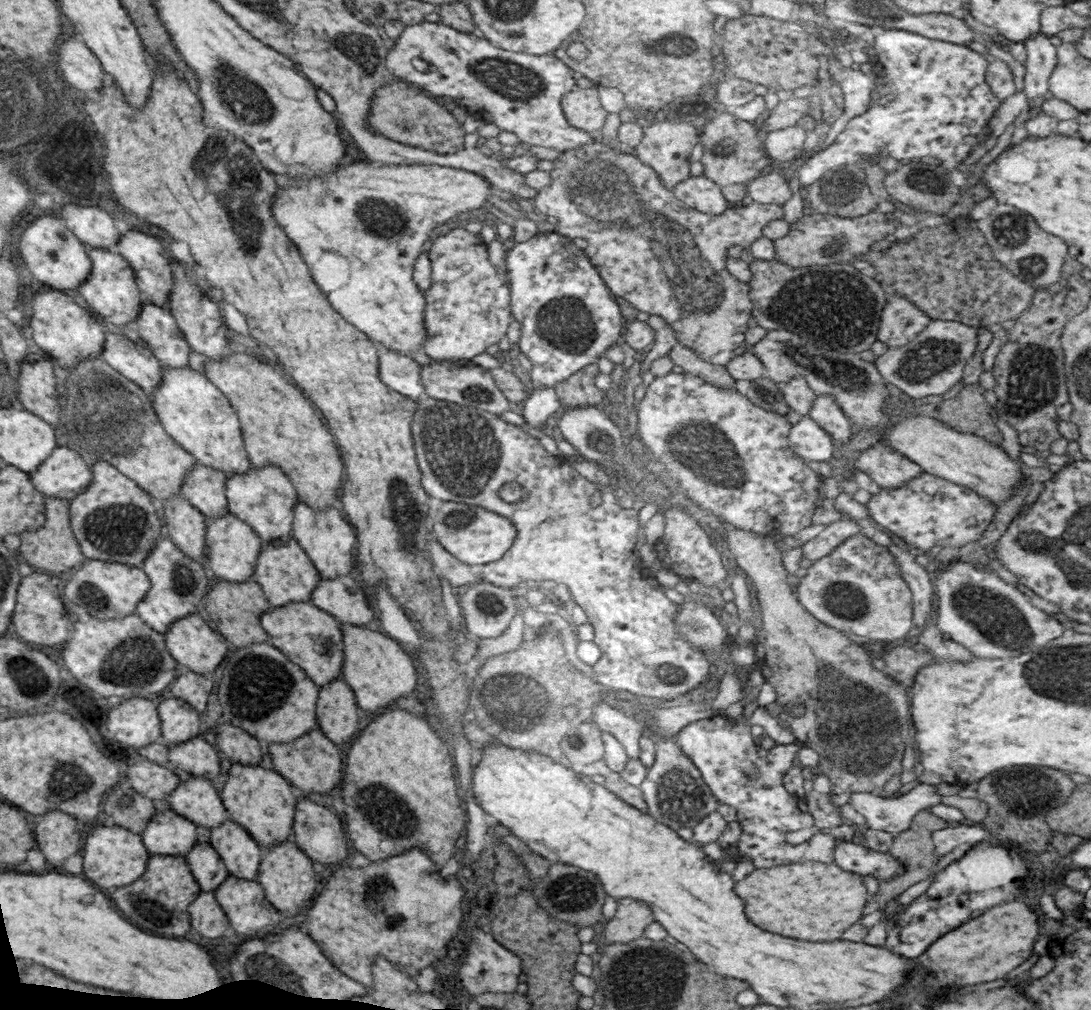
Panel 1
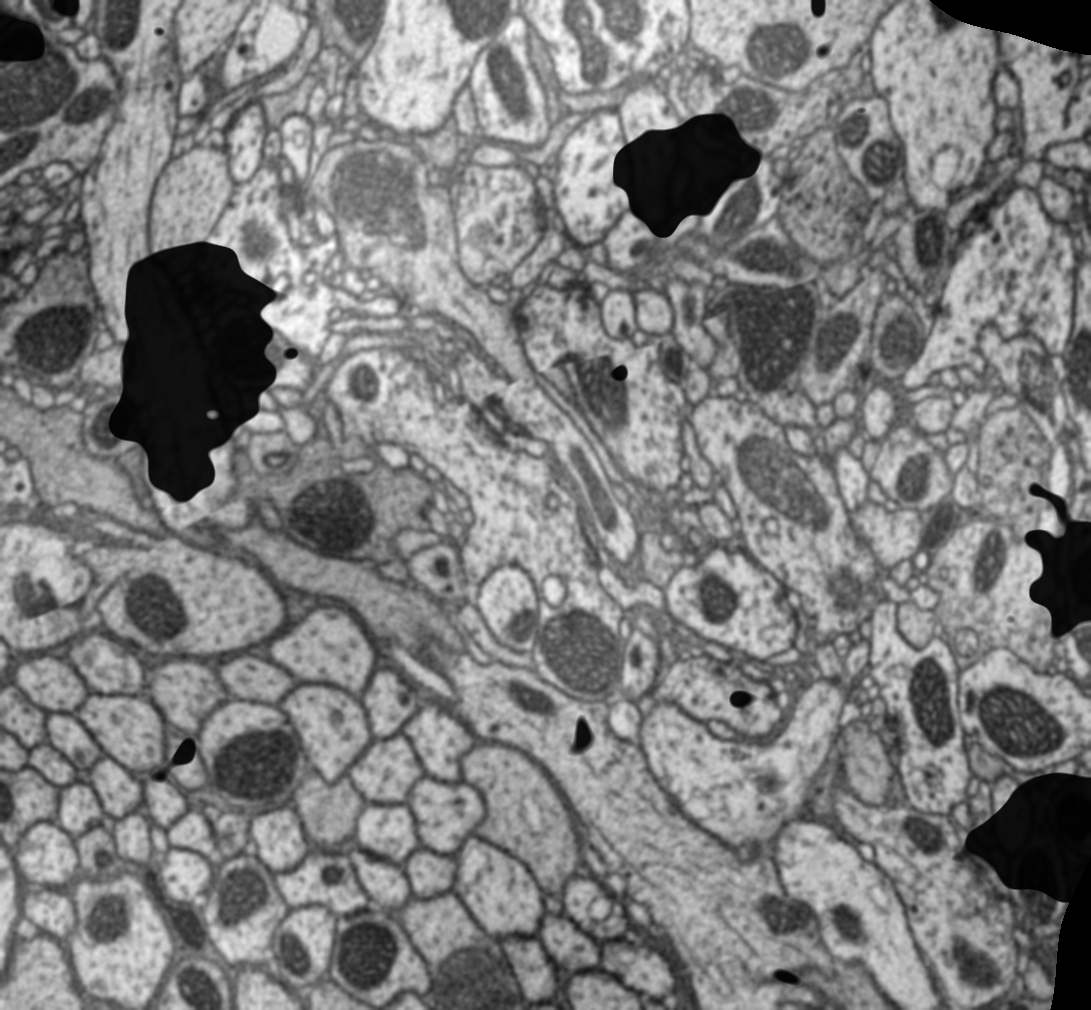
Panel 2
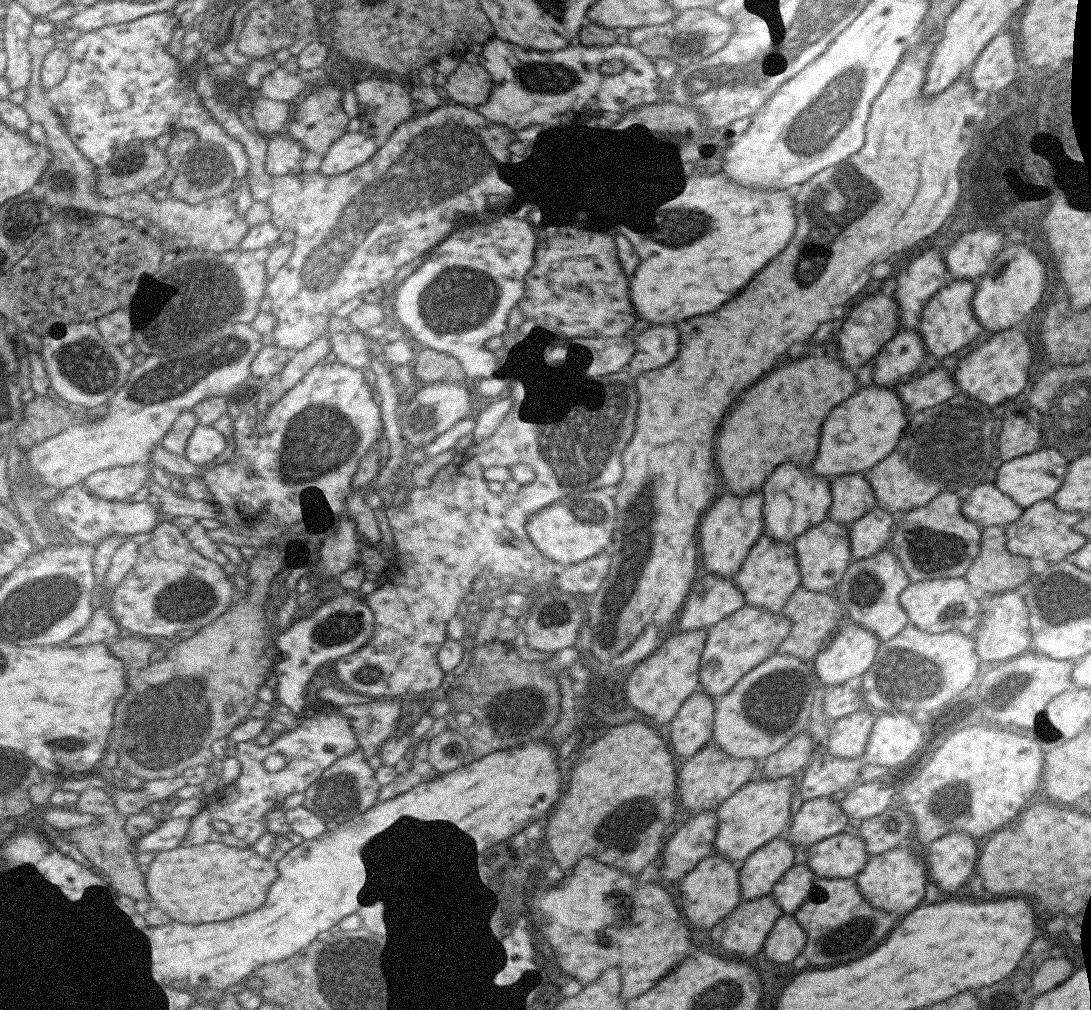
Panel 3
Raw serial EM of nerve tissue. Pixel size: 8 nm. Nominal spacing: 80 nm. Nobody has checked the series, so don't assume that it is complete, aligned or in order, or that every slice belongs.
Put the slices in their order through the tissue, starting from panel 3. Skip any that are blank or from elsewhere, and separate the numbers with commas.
3, 1, 2

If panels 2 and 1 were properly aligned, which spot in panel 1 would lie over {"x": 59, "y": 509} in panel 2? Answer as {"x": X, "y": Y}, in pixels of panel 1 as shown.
{"x": 485, "y": 908}

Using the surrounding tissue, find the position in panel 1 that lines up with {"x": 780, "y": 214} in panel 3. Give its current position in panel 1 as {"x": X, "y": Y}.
{"x": 278, "y": 193}

